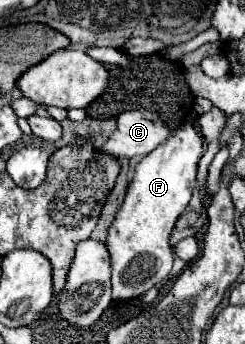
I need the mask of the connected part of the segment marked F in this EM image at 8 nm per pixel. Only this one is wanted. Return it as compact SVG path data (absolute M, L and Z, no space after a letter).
M183 122L169 142L161 144L137 164L135 176L129 182L125 200L109 226L105 242L111 258L113 300L135 300L169 276L173 266L173 248L169 242L171 230L191 200L201 150L203 142L197 130Z

